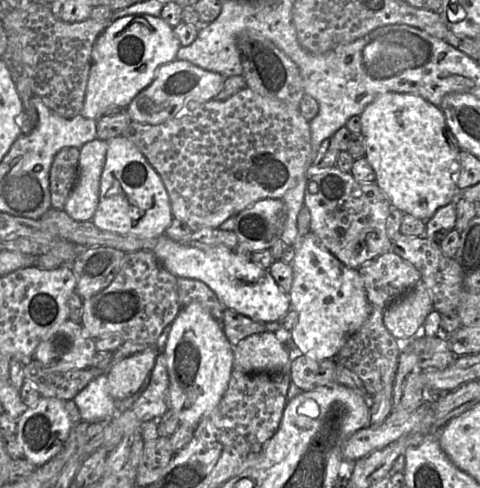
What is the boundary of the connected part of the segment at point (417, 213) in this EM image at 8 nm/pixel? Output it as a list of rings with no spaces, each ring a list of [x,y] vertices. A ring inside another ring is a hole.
[[[386,92],[377,96],[368,104],[360,114],[361,134],[364,138],[365,157],[375,173],[375,183],[383,191],[391,205],[405,214],[410,214],[423,221],[429,220],[437,209],[448,205],[450,202],[456,203],[455,195],[458,193],[457,176],[460,170],[459,153],[461,151],[458,142],[450,131],[445,116],[440,107],[426,101],[422,97],[410,93]]]

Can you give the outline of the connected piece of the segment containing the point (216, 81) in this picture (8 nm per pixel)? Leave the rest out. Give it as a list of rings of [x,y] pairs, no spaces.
[[[175,59],[160,66],[153,81],[132,99],[125,110],[133,122],[161,124],[180,116],[186,110],[191,110],[193,105],[200,105],[213,99],[221,90],[225,78],[189,61]]]

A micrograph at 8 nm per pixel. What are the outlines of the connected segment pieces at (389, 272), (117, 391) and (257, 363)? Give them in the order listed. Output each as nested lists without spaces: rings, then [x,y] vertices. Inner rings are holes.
[[[391,250],[357,270],[371,306],[386,307],[405,295],[421,279],[419,271],[410,262]]]
[[[149,345],[144,350],[114,362],[107,373],[109,394],[120,401],[136,393],[151,373],[158,350]]]
[[[269,331],[252,334],[233,346],[233,368],[244,373],[289,372],[292,351],[283,338]]]

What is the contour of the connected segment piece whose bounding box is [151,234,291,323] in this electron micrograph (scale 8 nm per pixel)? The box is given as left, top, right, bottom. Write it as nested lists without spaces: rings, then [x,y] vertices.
[[[164,234],[157,239],[151,251],[170,273],[204,282],[225,308],[252,320],[261,323],[275,322],[291,308],[288,294],[277,284],[269,270],[251,260],[244,260],[233,249],[219,245],[208,248],[187,246]]]

